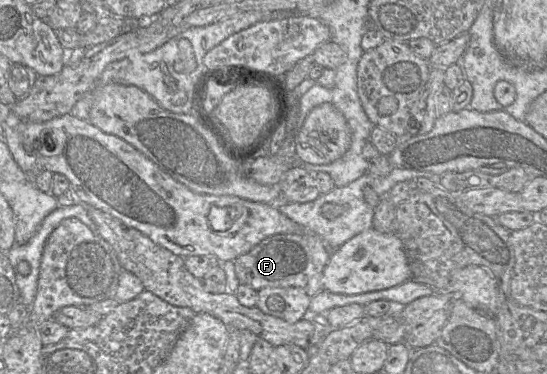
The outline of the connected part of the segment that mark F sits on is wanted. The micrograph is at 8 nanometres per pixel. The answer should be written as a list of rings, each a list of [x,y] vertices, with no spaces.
[[[304,229],[295,234],[276,234],[254,246],[234,260],[235,273],[240,284],[256,291],[264,287],[297,287],[310,297],[323,288],[323,271],[330,258],[323,239]]]

